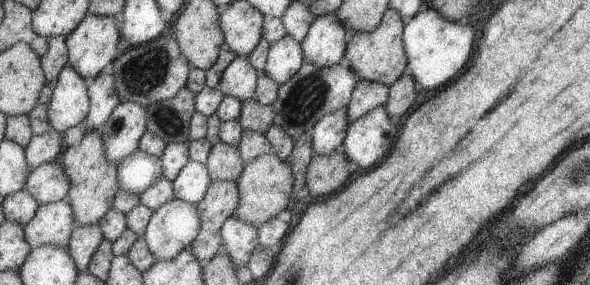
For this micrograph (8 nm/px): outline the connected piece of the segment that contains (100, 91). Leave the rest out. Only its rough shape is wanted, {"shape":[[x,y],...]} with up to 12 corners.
{"shape":[[111,69],[88,80],[91,108],[81,126],[98,131],[121,104]]}

